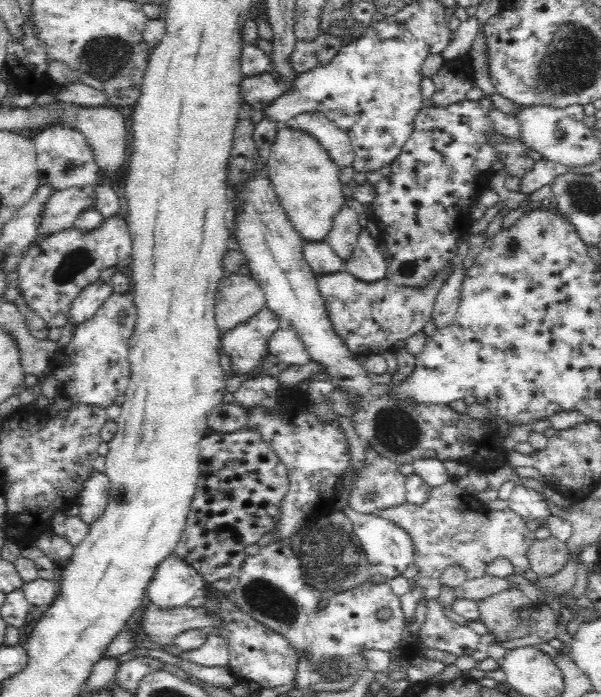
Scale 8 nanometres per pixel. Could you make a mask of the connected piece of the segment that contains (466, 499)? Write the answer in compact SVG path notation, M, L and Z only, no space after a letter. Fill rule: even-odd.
M450 477L448 482L431 490L426 503L403 503L378 510L374 512L374 516L387 519L410 537L413 565L416 567L413 579L422 589L422 595L427 602L438 601L441 589L439 578L448 566L461 566L467 580L486 575L486 566L494 562L498 556L510 560L514 574L529 569L525 554L536 539L525 527L524 519L509 508L492 511L488 505L481 503L466 481Z

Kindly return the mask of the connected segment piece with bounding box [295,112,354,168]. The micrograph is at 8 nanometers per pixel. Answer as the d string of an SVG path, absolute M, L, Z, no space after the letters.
M306 112L295 117L297 129L310 133L340 168L353 166L351 138L339 130L322 112Z

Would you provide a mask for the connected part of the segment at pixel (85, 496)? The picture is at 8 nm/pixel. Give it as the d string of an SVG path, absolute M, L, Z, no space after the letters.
M93 472L76 499L78 517L88 527L94 525L106 512L109 502L110 480L105 472Z

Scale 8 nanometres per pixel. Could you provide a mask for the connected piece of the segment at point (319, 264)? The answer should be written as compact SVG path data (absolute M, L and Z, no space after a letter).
M304 241L302 254L314 273L328 274L344 269L344 262L334 254L328 241Z

